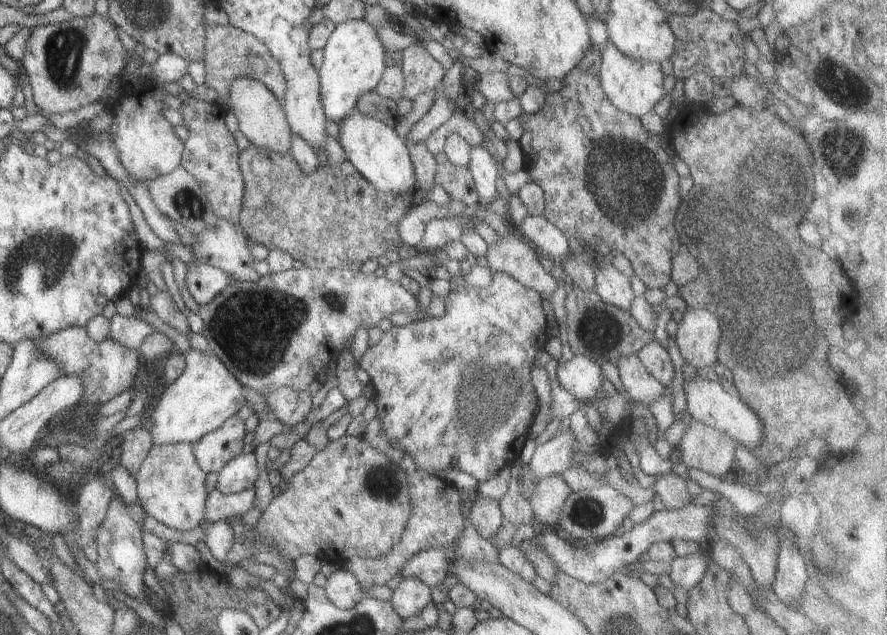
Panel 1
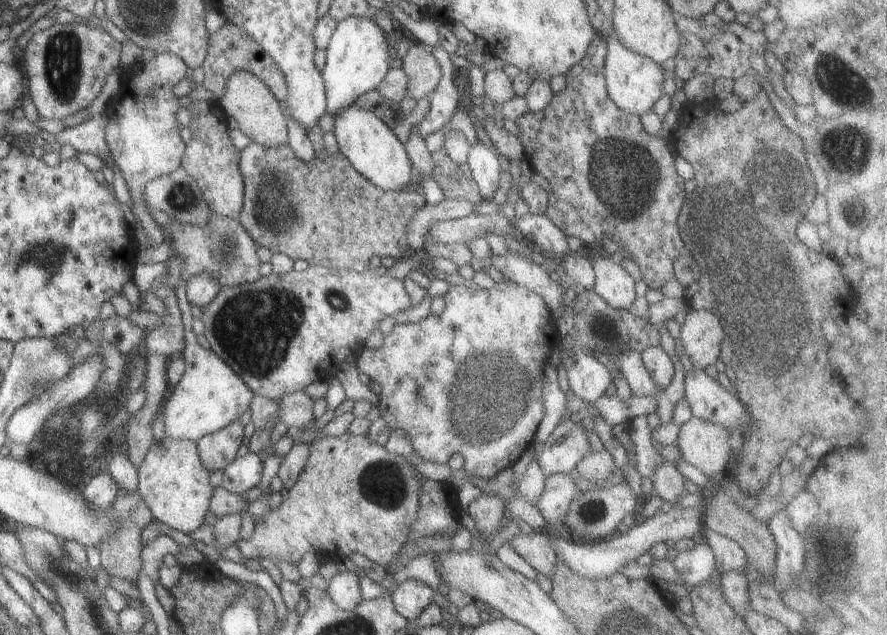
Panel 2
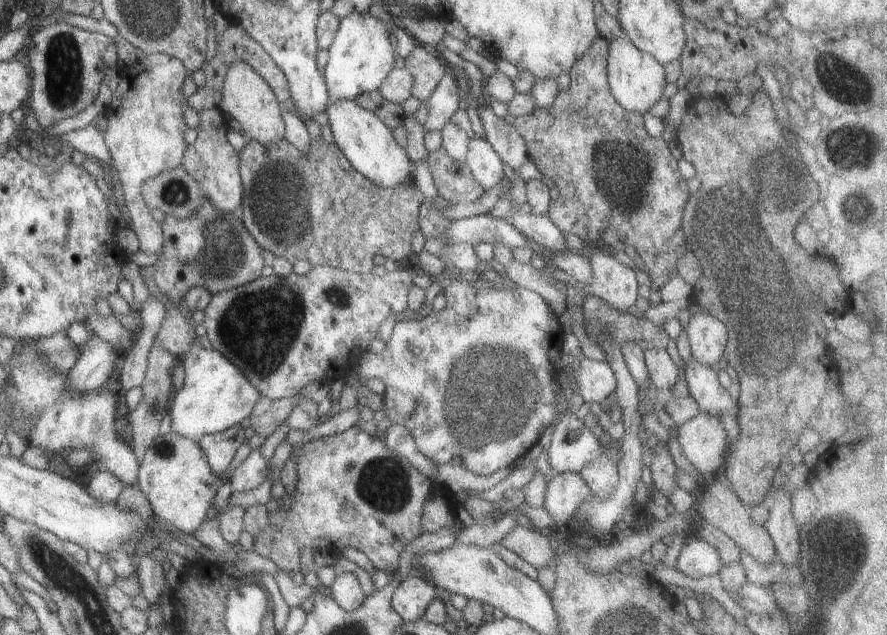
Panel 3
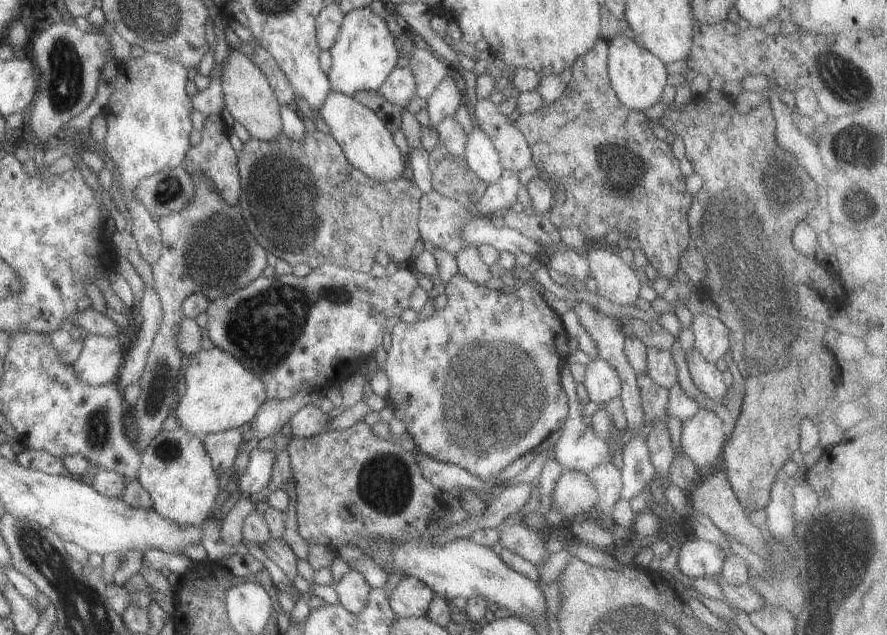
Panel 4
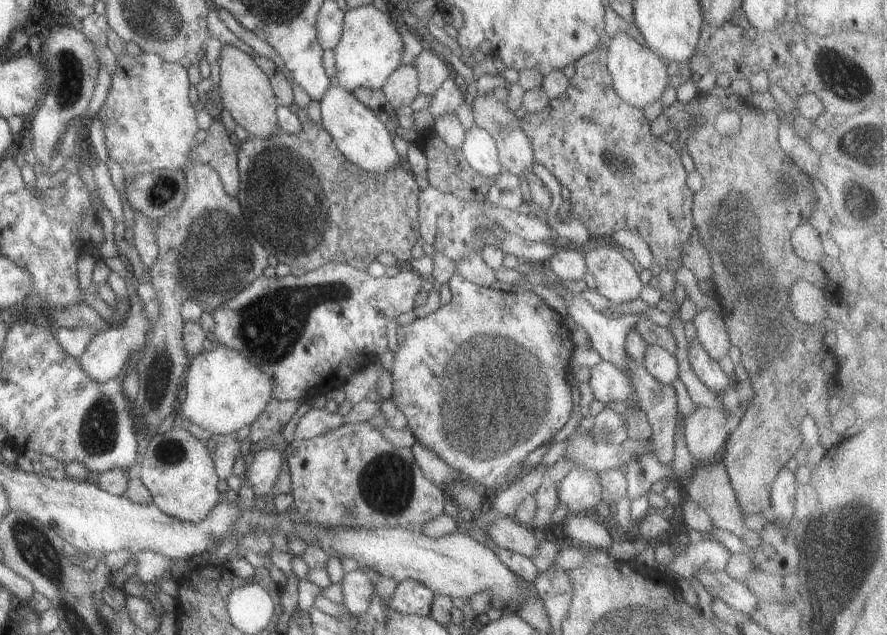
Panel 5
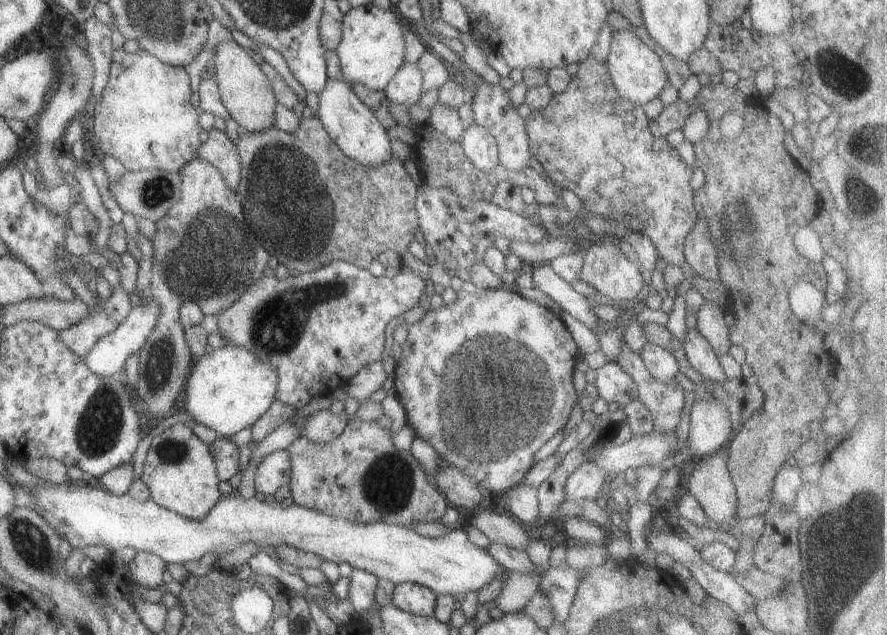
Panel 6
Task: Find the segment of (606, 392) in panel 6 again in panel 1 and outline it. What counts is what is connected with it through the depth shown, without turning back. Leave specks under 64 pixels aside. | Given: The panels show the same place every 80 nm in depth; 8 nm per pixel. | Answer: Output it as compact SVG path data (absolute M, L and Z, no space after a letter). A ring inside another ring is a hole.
M573 355L556 368L555 378L560 387L576 399L588 402L595 398L602 384L602 373L599 366L583 355Z

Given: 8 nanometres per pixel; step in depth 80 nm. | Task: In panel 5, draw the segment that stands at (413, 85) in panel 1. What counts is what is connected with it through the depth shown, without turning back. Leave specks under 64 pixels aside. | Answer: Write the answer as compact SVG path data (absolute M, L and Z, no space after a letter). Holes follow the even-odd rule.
M426 46L412 66L417 74L417 92L424 96L432 96L445 79L452 77L452 70L444 59Z

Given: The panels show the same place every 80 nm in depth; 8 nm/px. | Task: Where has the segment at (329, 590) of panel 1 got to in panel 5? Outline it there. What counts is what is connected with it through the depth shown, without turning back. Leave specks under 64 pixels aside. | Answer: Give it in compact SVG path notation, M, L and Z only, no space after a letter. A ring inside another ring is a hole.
M358 569L343 574L339 582L341 604L349 615L359 615L365 612L374 592L374 585L369 580L365 570Z

